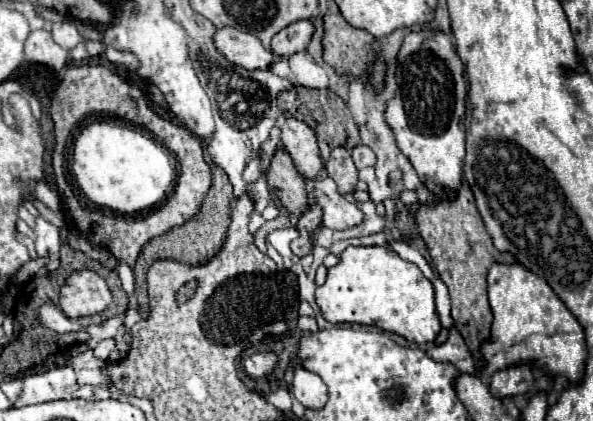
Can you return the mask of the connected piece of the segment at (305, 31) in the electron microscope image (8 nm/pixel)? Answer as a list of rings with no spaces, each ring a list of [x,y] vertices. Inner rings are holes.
[[[300,20],[286,26],[272,38],[272,52],[280,58],[288,58],[294,52],[306,50],[312,32],[314,32],[314,24],[310,20]]]

